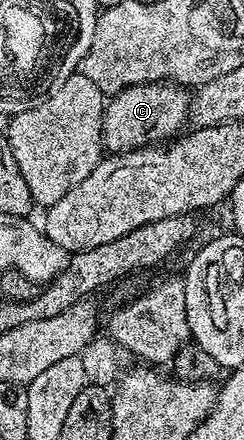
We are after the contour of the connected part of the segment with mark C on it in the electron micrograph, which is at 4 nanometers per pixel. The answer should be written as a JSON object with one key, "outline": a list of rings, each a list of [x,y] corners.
{"outline":[[[171,81],[136,84],[107,100],[104,108],[104,145],[112,153],[160,145],[177,138],[189,126],[188,119],[190,123],[189,88]]]}

